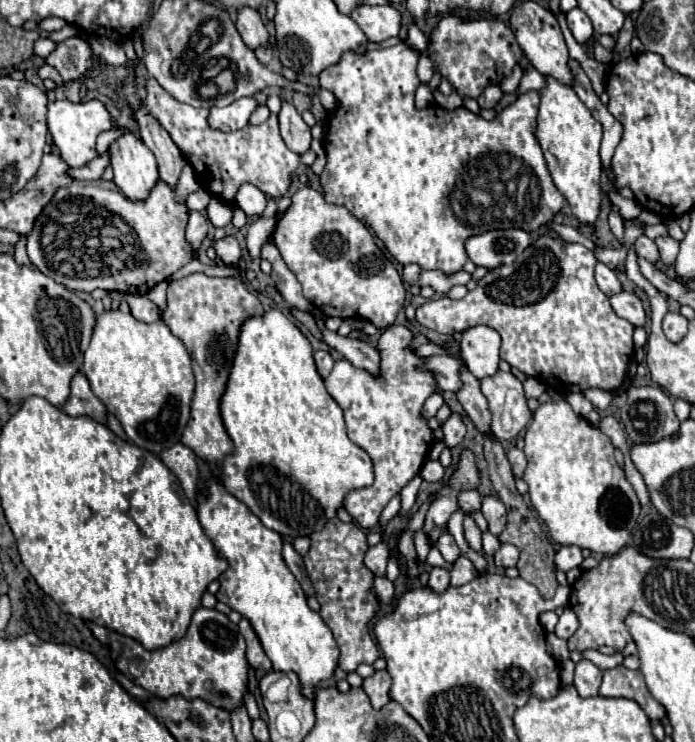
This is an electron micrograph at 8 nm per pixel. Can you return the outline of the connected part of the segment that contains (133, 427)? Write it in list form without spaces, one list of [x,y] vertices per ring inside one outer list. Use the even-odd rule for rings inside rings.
[[[120,309],[98,315],[90,347],[84,355],[84,373],[94,395],[122,423],[130,441],[150,453],[162,453],[182,439],[182,431],[190,419],[190,401],[194,395],[194,373],[186,345],[162,323],[142,323]]]

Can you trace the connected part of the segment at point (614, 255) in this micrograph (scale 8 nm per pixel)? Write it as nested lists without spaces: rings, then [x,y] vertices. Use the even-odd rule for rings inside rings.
[[[620,247],[620,249],[596,249],[594,251],[596,259],[612,269],[624,269],[624,259],[626,259],[626,247]]]

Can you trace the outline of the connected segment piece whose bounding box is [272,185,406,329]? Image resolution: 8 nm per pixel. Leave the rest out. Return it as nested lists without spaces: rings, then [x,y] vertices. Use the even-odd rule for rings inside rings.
[[[304,185],[292,195],[292,205],[276,223],[272,241],[314,309],[340,319],[364,317],[376,329],[386,329],[396,321],[406,297],[402,279],[376,247],[368,227],[346,207],[328,203],[320,191]]]

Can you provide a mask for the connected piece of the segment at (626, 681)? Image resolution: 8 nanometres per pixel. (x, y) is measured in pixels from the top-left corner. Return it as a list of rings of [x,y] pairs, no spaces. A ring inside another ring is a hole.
[[[618,665],[614,669],[604,671],[604,681],[600,685],[600,695],[602,697],[634,699],[652,721],[660,721],[666,715],[664,705],[658,703],[650,695],[648,687],[644,685],[642,673],[640,671],[630,671],[624,665]]]

